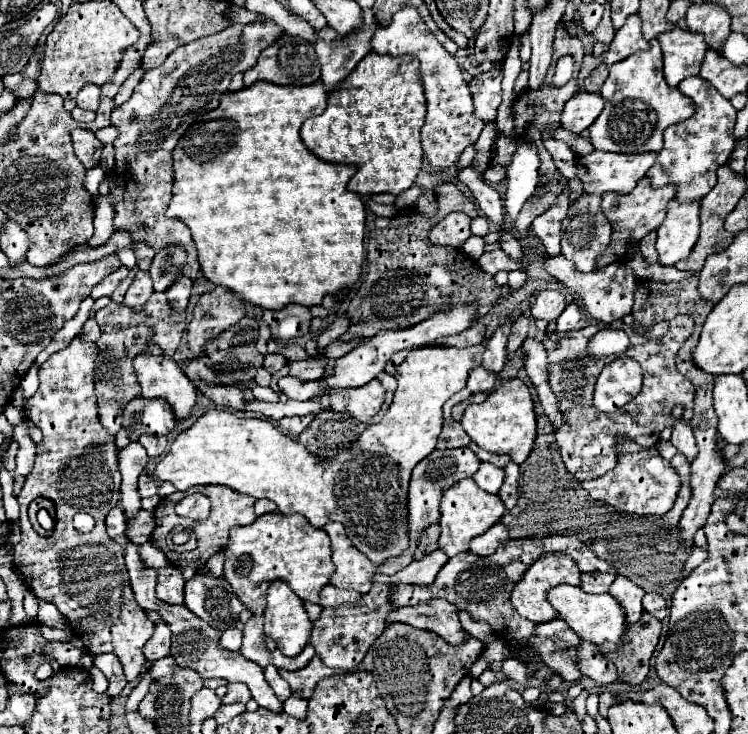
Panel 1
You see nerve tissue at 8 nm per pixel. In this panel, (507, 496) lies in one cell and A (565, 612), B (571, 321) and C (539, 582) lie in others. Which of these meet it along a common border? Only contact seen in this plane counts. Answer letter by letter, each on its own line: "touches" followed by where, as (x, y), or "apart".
A: apart
B: apart
C: apart

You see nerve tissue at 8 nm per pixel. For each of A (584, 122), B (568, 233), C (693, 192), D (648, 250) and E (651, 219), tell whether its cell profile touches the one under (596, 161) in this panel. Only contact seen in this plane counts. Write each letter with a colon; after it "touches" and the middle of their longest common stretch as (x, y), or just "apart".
A: apart
B: touches (592, 194)
C: touches (651, 165)
D: apart
E: touches (628, 192)

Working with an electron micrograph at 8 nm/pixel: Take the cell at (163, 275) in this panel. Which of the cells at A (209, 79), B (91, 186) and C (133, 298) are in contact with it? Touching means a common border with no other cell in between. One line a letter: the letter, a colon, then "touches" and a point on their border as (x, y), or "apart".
A: touches (182, 249)
B: apart
C: touches (152, 281)

